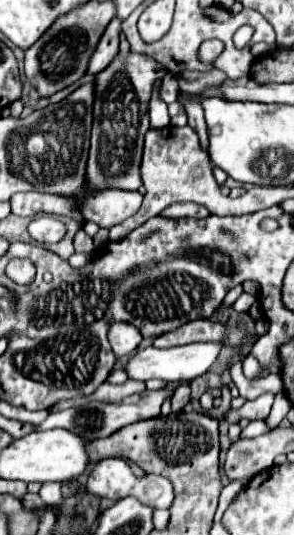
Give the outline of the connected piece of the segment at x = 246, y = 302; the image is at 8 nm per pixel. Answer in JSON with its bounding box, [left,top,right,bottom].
[232,292,256,312]

